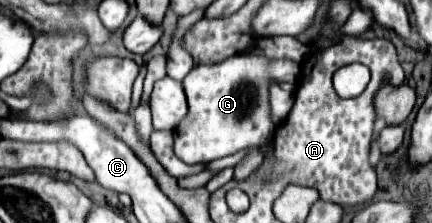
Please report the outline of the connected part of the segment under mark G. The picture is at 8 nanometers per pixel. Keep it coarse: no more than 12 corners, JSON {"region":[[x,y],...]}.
{"region":[[234,54],[182,80],[188,114],[174,130],[186,164],[218,148],[262,146],[274,132],[270,82],[298,62]]}

